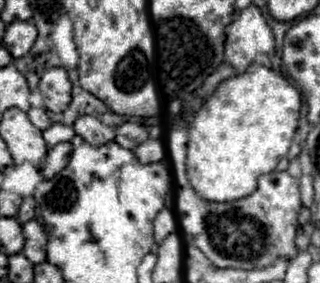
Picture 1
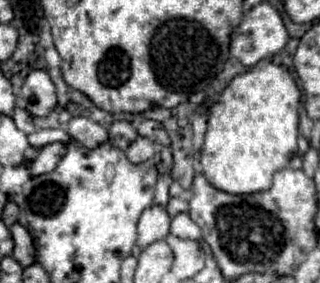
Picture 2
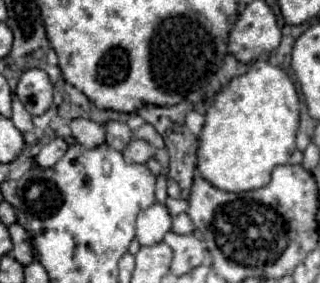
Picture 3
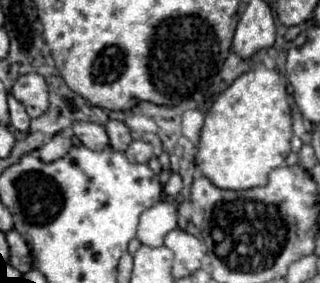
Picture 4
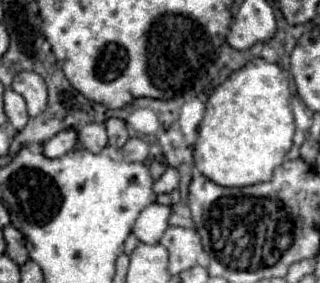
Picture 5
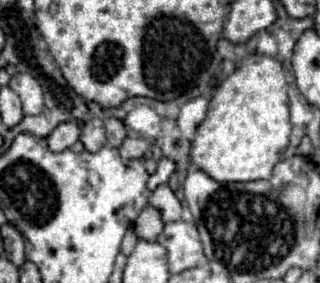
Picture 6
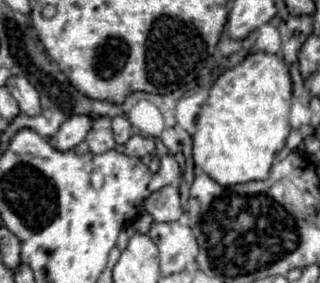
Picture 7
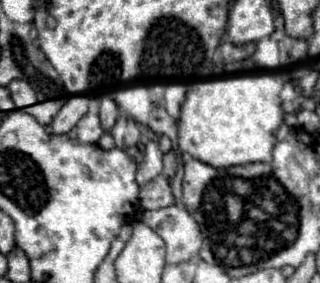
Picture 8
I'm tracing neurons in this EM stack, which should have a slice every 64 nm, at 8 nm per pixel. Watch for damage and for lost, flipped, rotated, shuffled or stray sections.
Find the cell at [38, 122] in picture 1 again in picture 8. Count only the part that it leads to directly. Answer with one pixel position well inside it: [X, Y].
[4, 102]

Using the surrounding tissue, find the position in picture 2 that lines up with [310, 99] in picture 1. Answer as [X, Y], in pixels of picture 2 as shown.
[312, 95]

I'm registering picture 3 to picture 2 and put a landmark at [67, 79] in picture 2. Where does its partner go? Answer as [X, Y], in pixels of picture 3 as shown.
[66, 78]

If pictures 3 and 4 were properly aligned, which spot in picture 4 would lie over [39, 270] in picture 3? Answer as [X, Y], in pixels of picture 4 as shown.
[40, 277]

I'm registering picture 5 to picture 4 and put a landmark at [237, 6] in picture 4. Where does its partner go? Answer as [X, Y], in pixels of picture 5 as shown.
[233, 5]

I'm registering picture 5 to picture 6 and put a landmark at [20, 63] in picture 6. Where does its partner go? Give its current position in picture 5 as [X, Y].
[22, 63]

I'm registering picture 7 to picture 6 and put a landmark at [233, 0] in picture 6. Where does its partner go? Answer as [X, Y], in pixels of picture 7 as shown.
[236, 1]

